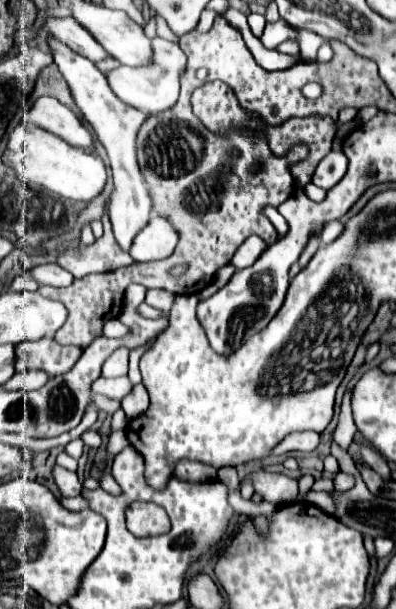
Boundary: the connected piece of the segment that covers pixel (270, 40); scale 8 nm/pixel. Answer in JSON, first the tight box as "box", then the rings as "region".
{"box":[261,19,299,49],"region":[[[279,19],[279,21],[275,21],[275,23],[267,23],[267,25],[265,25],[263,37],[261,37],[261,41],[263,41],[263,45],[265,45],[265,47],[275,49],[279,43],[283,43],[283,41],[287,41],[287,39],[299,41],[297,31],[293,31],[293,29],[289,27],[289,23],[287,23],[287,21]]]}

